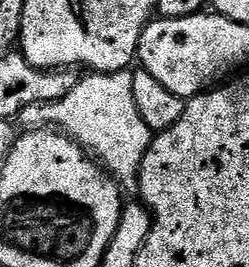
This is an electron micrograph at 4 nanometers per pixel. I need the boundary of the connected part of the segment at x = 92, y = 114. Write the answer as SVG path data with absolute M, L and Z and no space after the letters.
M133 72L96 73L83 76L59 101L45 101L42 105L24 107L16 121L23 130L53 127L77 141L87 153L100 162L103 169L118 182L123 190L133 190L138 184L138 172L148 151L152 134L148 123L136 111L132 99Z

